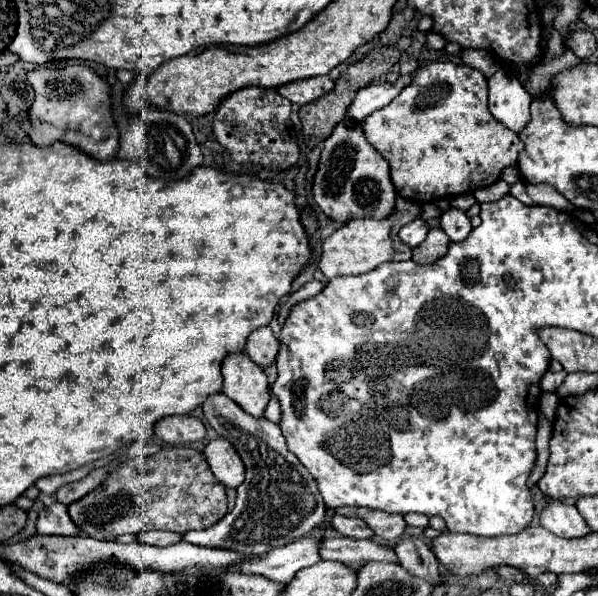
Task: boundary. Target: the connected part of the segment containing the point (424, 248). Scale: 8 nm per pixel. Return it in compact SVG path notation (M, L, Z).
M433 227L433 229L429 229L425 241L413 249L413 257L411 259L415 263L421 263L421 265L433 263L441 255L447 253L447 249L449 249L447 245L449 245L449 237L445 235L445 231L441 227Z

